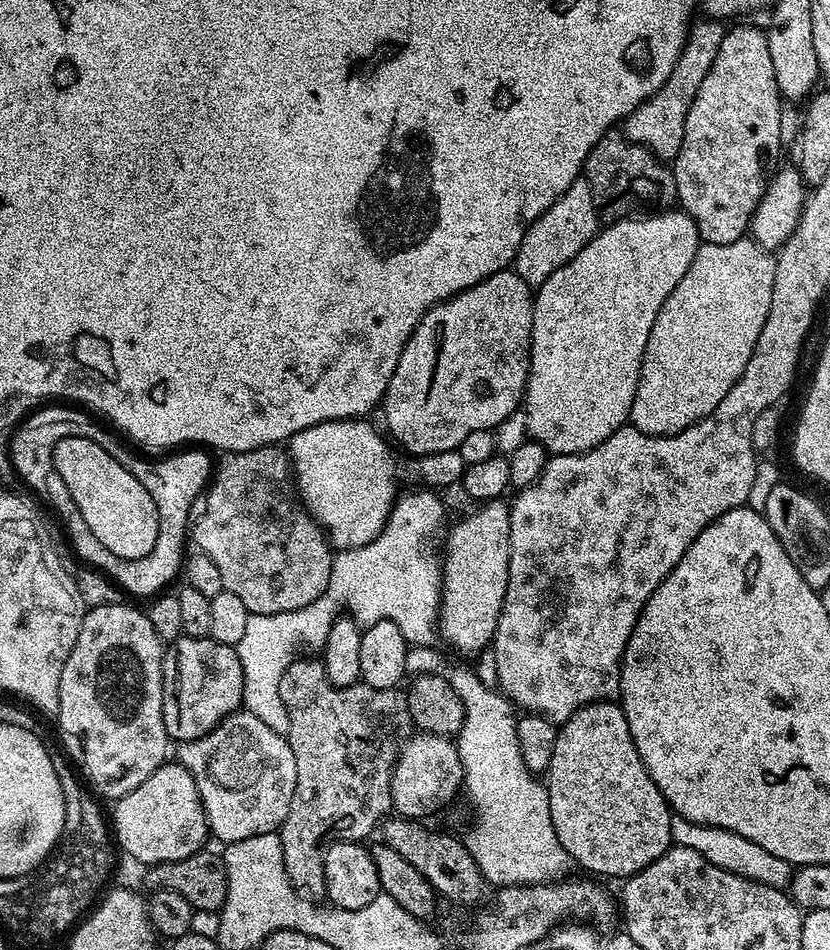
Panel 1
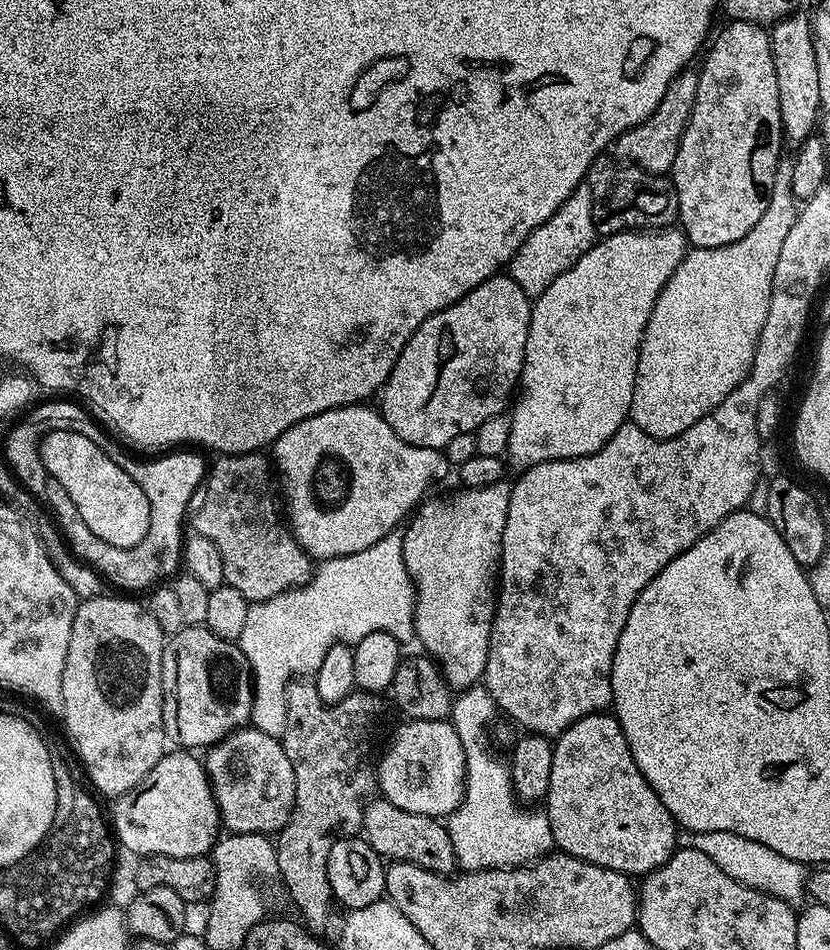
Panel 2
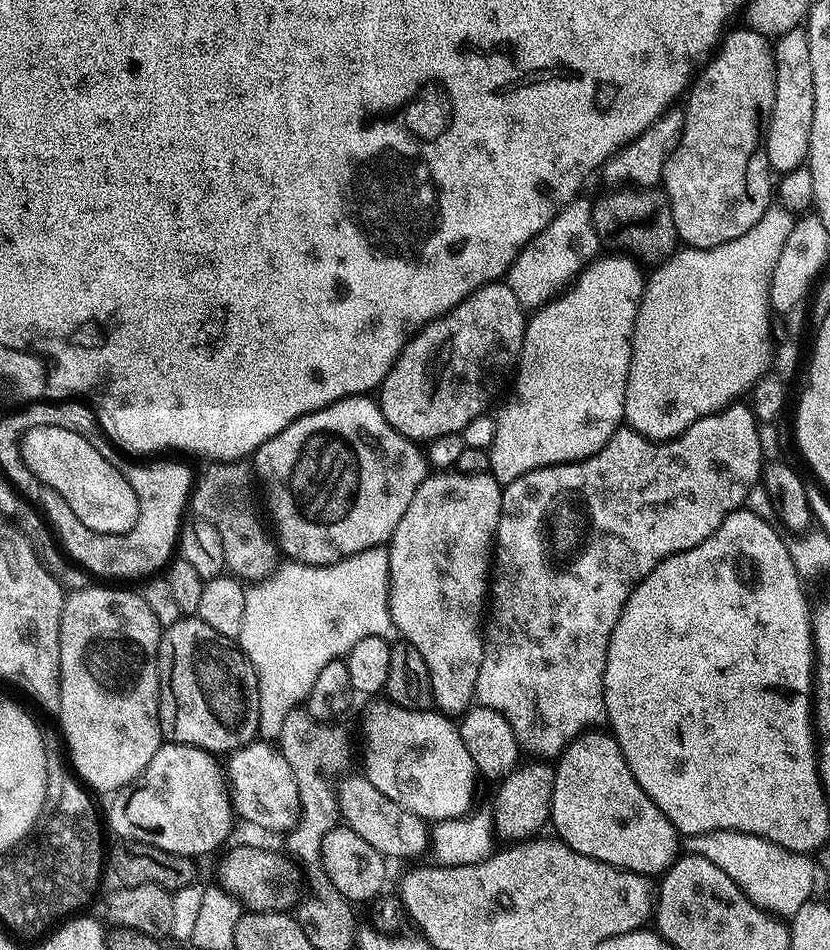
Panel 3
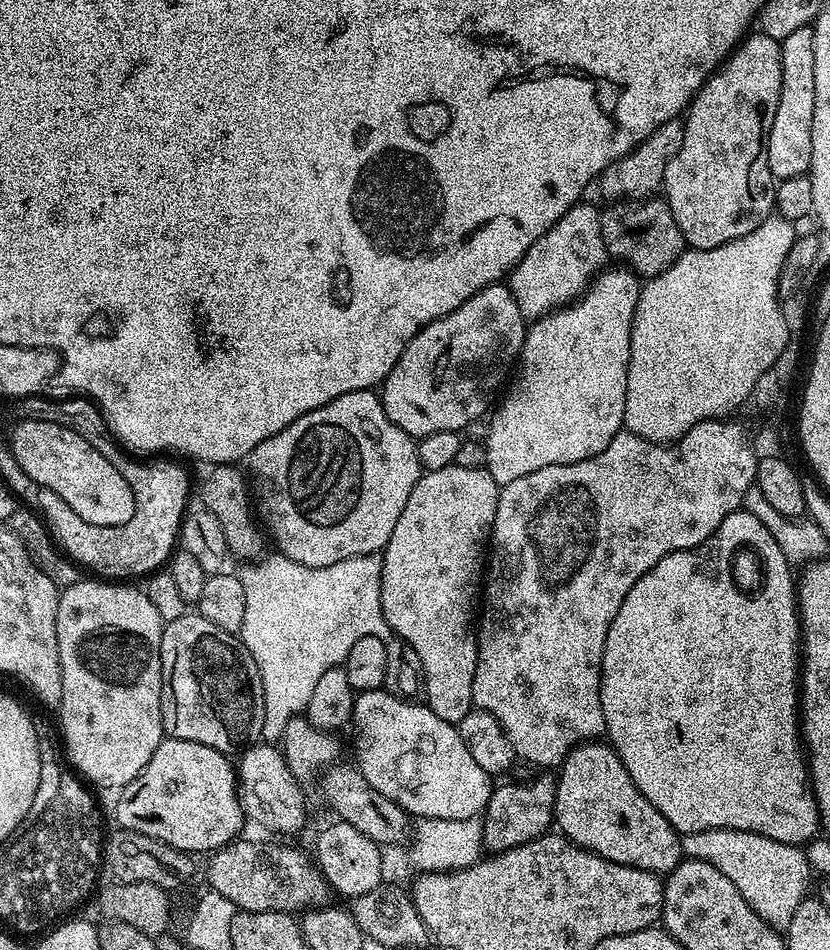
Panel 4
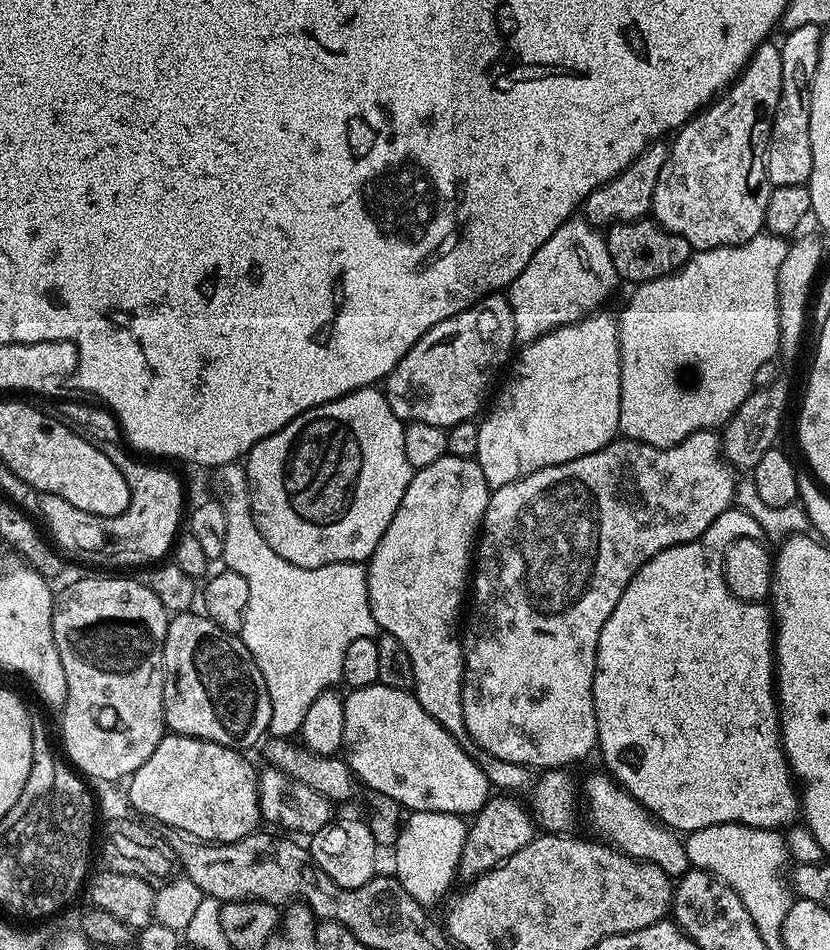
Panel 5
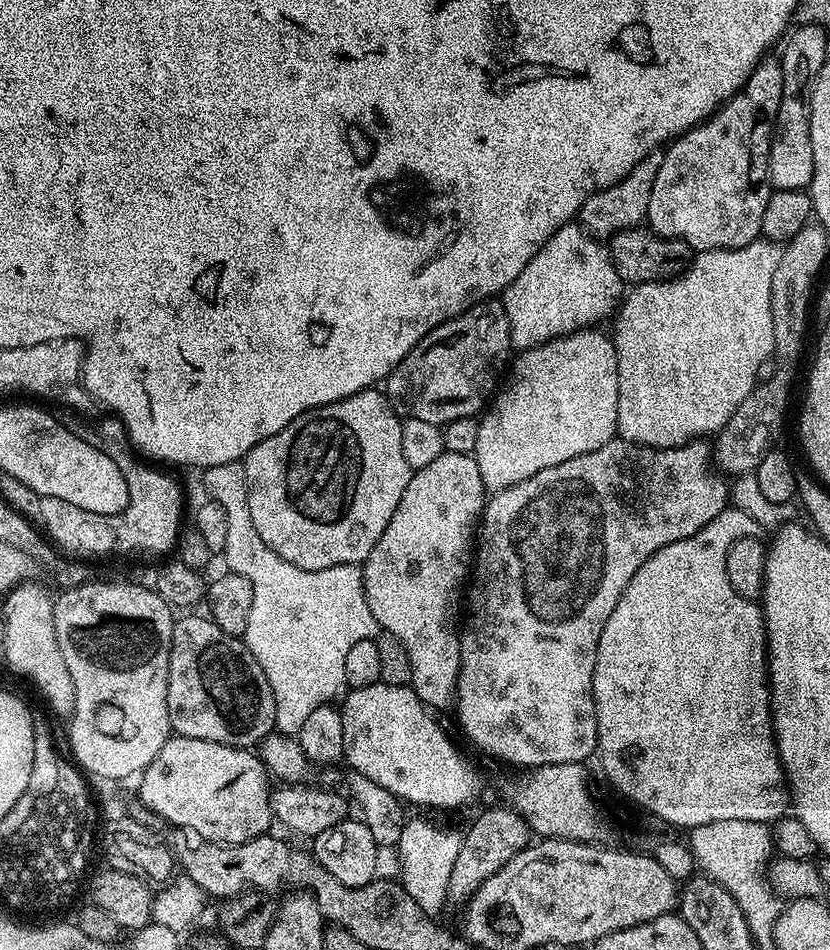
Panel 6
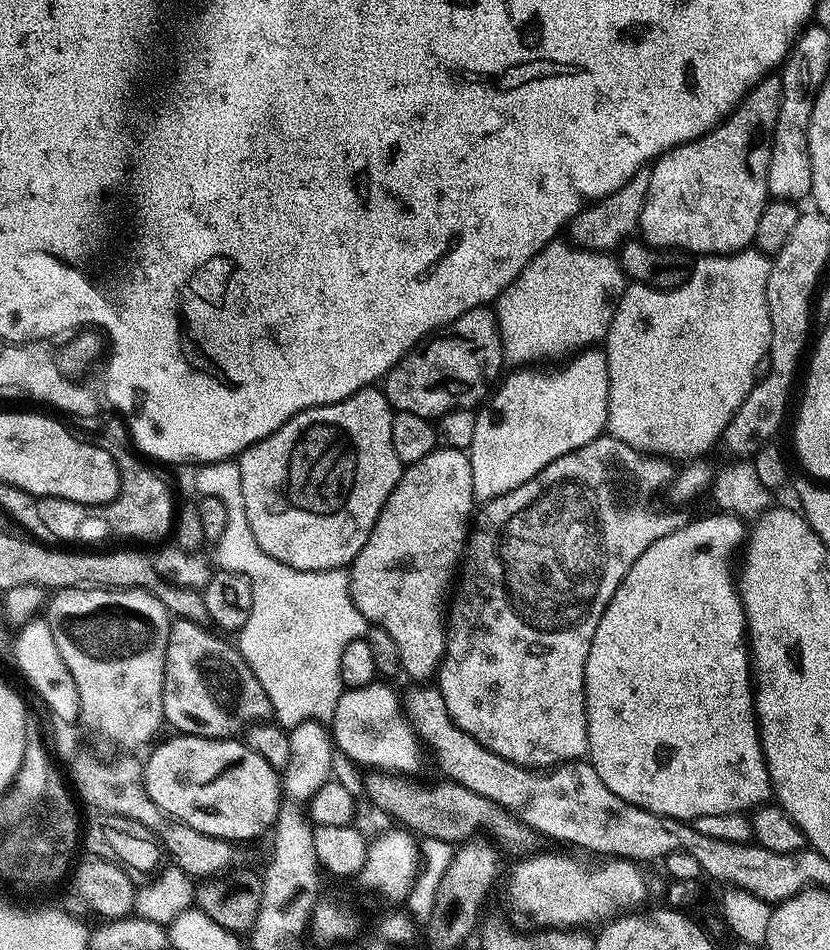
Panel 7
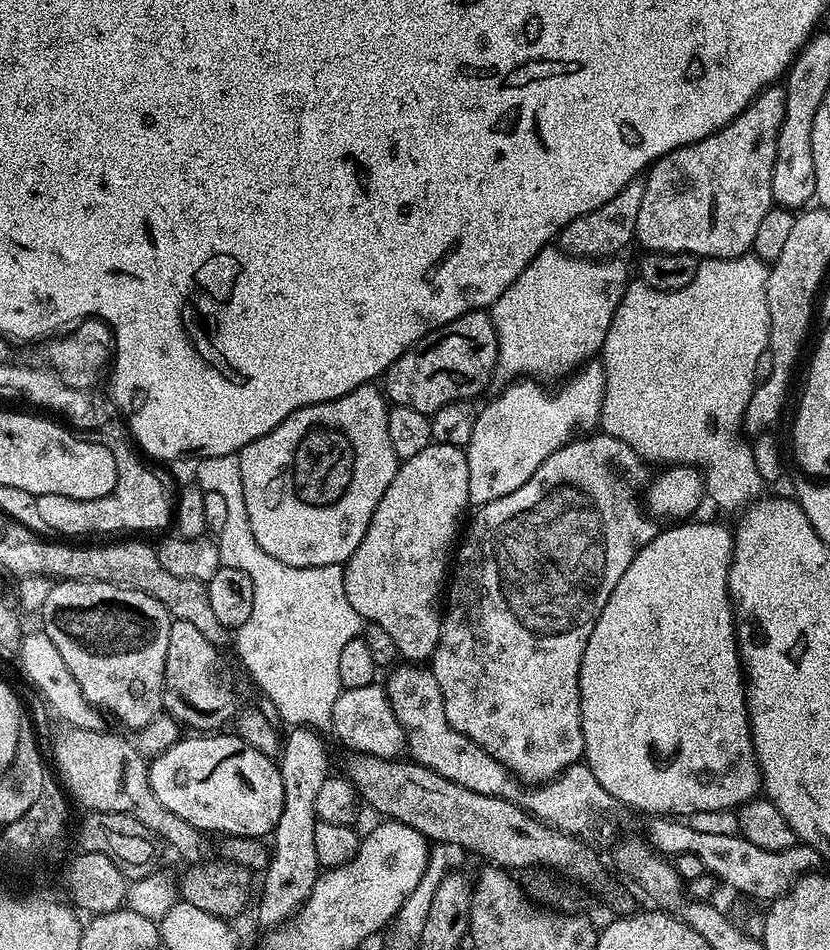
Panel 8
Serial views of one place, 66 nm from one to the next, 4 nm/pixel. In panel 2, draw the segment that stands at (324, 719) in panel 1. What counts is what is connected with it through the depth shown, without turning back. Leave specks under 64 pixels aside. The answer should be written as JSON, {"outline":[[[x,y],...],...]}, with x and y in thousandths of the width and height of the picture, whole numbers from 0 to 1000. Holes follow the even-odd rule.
{"outline":[[[358,714],[345,726],[345,768],[340,782],[349,806],[354,806],[357,820],[357,843],[352,856],[331,881],[333,917],[342,925],[347,943],[361,959],[360,967],[376,983],[390,983],[405,964],[407,953],[398,937],[398,924],[393,920],[393,907],[398,891],[408,884],[428,881],[439,869],[439,847],[447,829],[455,825],[455,813],[443,801],[448,792],[448,761],[458,749],[457,732],[425,726],[412,739],[394,741],[383,733],[380,719],[371,714]]]}

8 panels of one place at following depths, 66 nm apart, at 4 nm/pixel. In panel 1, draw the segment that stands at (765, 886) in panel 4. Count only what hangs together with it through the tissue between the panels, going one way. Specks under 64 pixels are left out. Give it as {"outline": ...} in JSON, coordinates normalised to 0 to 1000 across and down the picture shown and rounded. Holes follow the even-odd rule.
{"outline":[[[814,861],[810,865],[810,887],[820,888],[831,895],[841,895],[841,899],[846,899],[851,907],[860,907],[860,912],[880,916],[880,920],[889,920],[894,924],[904,924],[908,928],[918,928],[934,935],[948,936],[954,929],[955,911],[948,909],[942,903],[933,903],[928,895],[918,895],[913,886],[904,886],[904,882],[894,882],[894,878]]]}

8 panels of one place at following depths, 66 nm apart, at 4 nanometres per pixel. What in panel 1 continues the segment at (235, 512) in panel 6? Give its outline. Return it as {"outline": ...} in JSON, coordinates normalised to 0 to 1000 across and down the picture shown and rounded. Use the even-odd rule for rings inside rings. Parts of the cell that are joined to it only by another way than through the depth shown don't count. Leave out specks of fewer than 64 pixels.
{"outline":[[[524,517],[492,518],[478,521],[467,548],[463,557],[441,575],[417,577],[406,580],[400,586],[400,599],[395,609],[395,619],[373,638],[364,638],[359,642],[349,642],[340,646],[300,647],[296,655],[296,667],[292,667],[292,676],[282,679],[287,693],[292,697],[294,711],[293,744],[306,756],[320,760],[325,768],[341,775],[349,768],[349,756],[345,752],[345,743],[337,734],[340,709],[351,701],[360,682],[389,683],[393,672],[398,667],[398,659],[411,647],[410,640],[416,640],[418,647],[435,659],[451,655],[469,653],[484,663],[484,672],[496,680],[516,680],[528,669],[528,643],[530,639],[530,620],[533,618],[533,589],[528,577],[520,574],[520,567],[536,555],[535,531],[524,522]]]}

